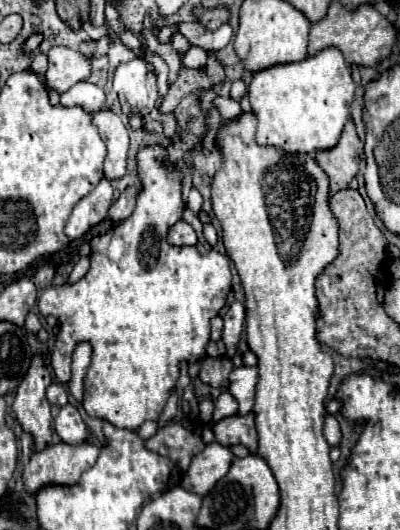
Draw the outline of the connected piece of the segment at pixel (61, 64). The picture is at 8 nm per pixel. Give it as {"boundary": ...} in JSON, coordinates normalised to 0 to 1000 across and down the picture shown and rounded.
{"boundary":[[[125,91],[120,132],[110,140],[110,166],[140,170],[145,177],[180,166],[190,155],[215,151],[225,143],[225,113],[190,94],[175,91]]]}

